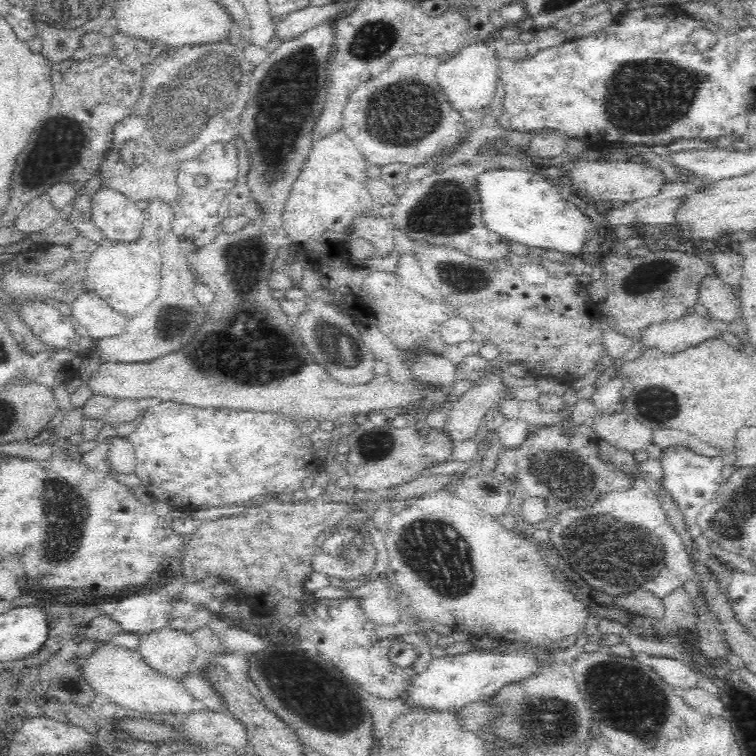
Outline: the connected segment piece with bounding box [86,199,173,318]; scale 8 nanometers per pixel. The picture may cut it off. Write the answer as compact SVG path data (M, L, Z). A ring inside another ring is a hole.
M152 199L149 206L143 209L143 217L140 239L134 243L118 244L104 240L87 264L86 277L95 293L126 318L138 316L150 302L156 300L160 292L160 246L162 238L171 230L173 210L170 203Z

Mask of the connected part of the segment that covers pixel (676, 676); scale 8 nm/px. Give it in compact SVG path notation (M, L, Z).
M652 656L645 658L644 661L672 688L694 688L700 681L696 670L682 660Z

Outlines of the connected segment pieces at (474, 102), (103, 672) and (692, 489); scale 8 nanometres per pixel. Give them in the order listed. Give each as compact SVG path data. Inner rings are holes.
M480 42L472 46L462 48L456 56L442 62L436 70L436 80L444 94L448 96L448 102L454 110L476 110L490 104L491 96L495 95L496 80L499 80L499 65L492 64L494 60L493 44Z
M106 642L83 661L83 668L84 679L89 685L98 694L112 698L112 702L120 706L138 712L152 712L157 718L162 714L180 714L183 718L193 712L194 697L183 683L154 670L136 648L126 649Z
M672 446L663 451L662 468L664 468L664 476L662 476L662 486L666 486L671 498L677 502L680 507L680 518L682 518L691 531L694 531L695 520L698 512L710 502L712 494L718 490L722 478L722 470L725 464L722 456L714 456L708 458L699 456L686 450L684 446Z

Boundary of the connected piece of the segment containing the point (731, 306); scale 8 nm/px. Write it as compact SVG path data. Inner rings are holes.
M720 277L703 278L697 302L704 305L710 318L728 323L740 316L737 290L731 288Z

